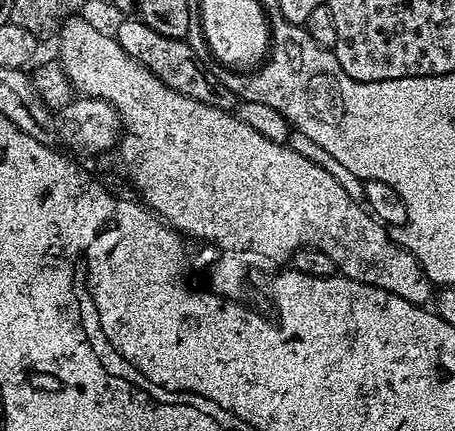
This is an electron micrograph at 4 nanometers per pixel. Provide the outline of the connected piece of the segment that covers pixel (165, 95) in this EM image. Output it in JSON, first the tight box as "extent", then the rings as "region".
{"extent":[55,16,432,305],"region":[[[74,16],[62,21],[61,28],[55,35],[58,54],[56,54],[56,57],[61,63],[63,72],[67,72],[67,80],[78,95],[87,98],[101,98],[117,109],[117,113],[121,115],[124,133],[119,139],[115,154],[121,157],[121,166],[125,169],[126,176],[133,181],[134,188],[137,189],[138,195],[136,194],[136,197],[148,206],[154,214],[164,218],[168,226],[172,226],[178,234],[186,239],[198,238],[201,242],[210,242],[211,245],[218,246],[218,251],[242,250],[245,253],[256,255],[261,260],[263,258],[271,260],[274,257],[284,257],[289,260],[299,250],[306,248],[321,250],[324,254],[331,256],[331,260],[335,261],[337,271],[342,277],[353,279],[357,283],[371,284],[372,287],[383,288],[385,291],[389,291],[393,295],[417,305],[426,305],[427,300],[432,299],[432,282],[423,273],[417,258],[405,247],[398,245],[391,236],[389,238],[388,229],[373,218],[372,213],[364,205],[358,204],[349,198],[344,188],[335,180],[335,176],[331,176],[330,172],[325,171],[323,167],[313,163],[306,156],[301,156],[298,152],[293,151],[288,144],[281,143],[280,146],[279,143],[272,142],[267,135],[260,134],[251,123],[236,118],[238,116],[236,113],[220,110],[217,106],[208,106],[202,102],[196,102],[191,96],[187,96],[183,92],[175,92],[171,88],[167,88],[167,84],[163,84],[163,80],[159,80],[159,76],[155,76],[147,68],[140,66],[131,56],[127,56],[127,52],[123,52],[123,48],[117,43],[116,37],[112,33],[104,34],[99,27],[92,26],[87,19],[81,17]]]}

